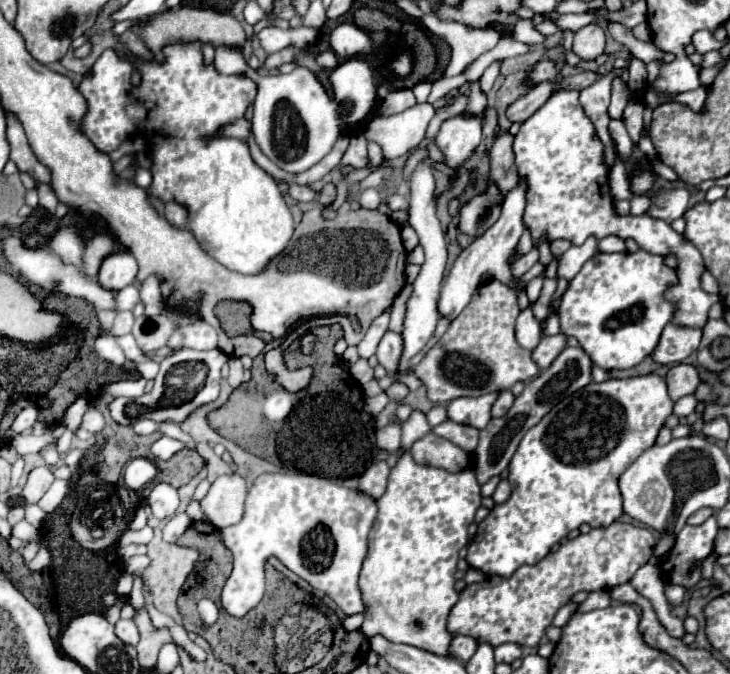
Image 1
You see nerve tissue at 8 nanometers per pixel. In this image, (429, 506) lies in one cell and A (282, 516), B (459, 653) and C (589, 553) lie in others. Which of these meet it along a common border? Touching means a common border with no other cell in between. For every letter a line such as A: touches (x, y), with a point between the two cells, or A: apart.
A: touches (363, 562)
B: touches (448, 646)
C: touches (447, 616)

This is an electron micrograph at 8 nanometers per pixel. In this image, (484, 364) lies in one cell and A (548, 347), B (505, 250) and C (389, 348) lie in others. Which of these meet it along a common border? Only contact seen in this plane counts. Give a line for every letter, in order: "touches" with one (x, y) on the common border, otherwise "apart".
A: touches (534, 361)
B: touches (467, 304)
C: apart

